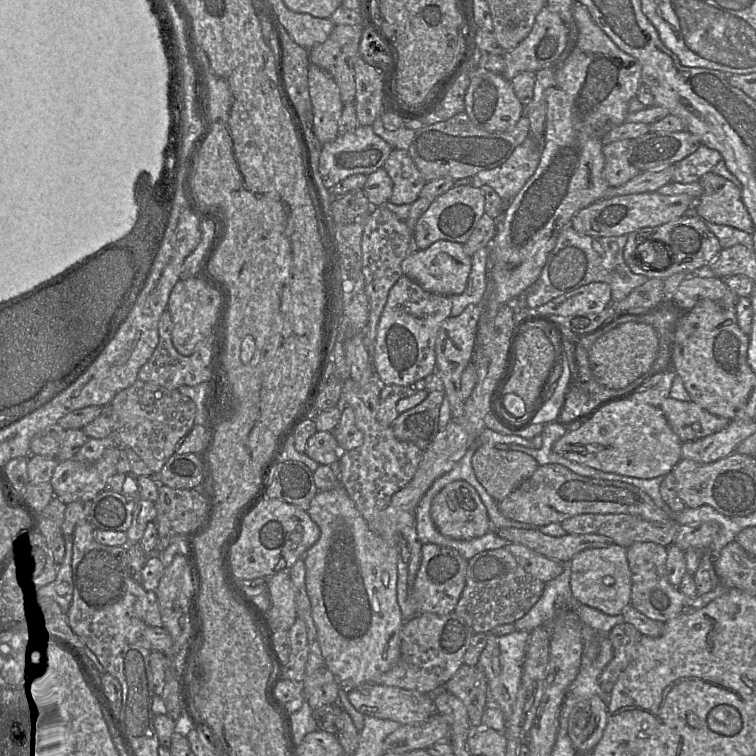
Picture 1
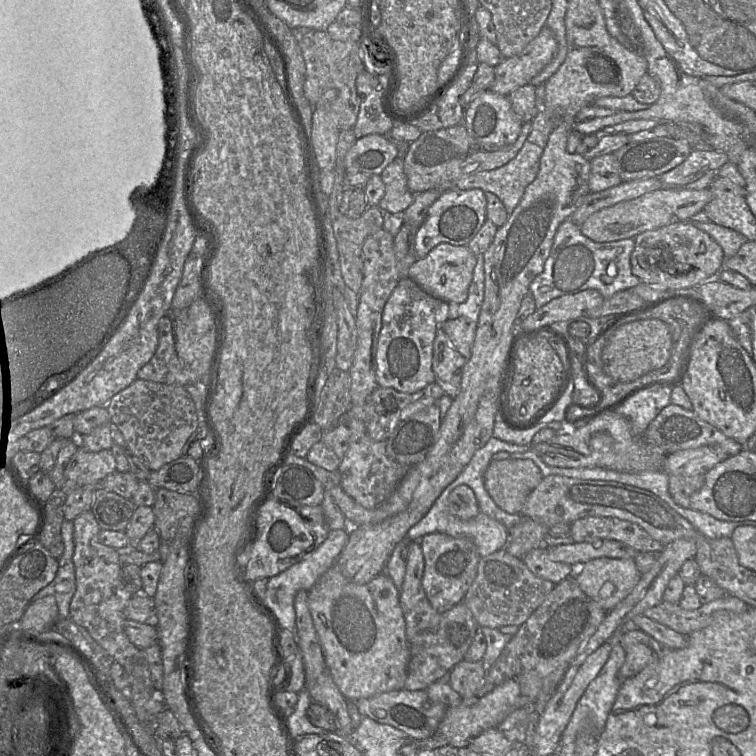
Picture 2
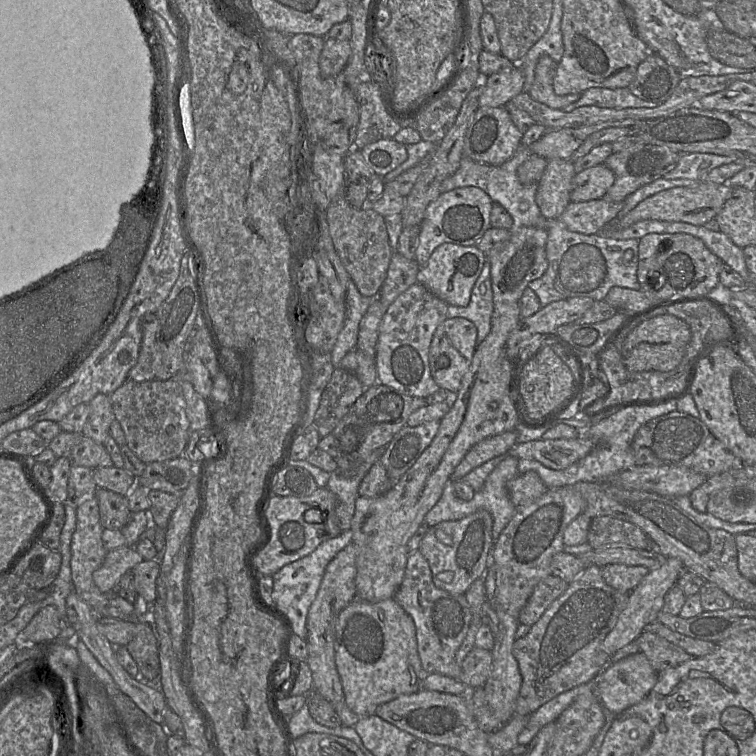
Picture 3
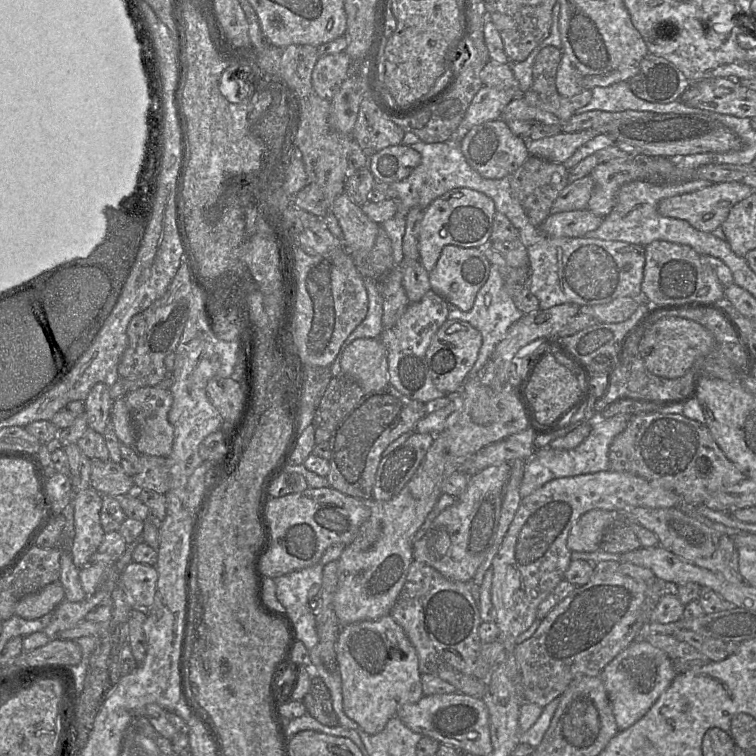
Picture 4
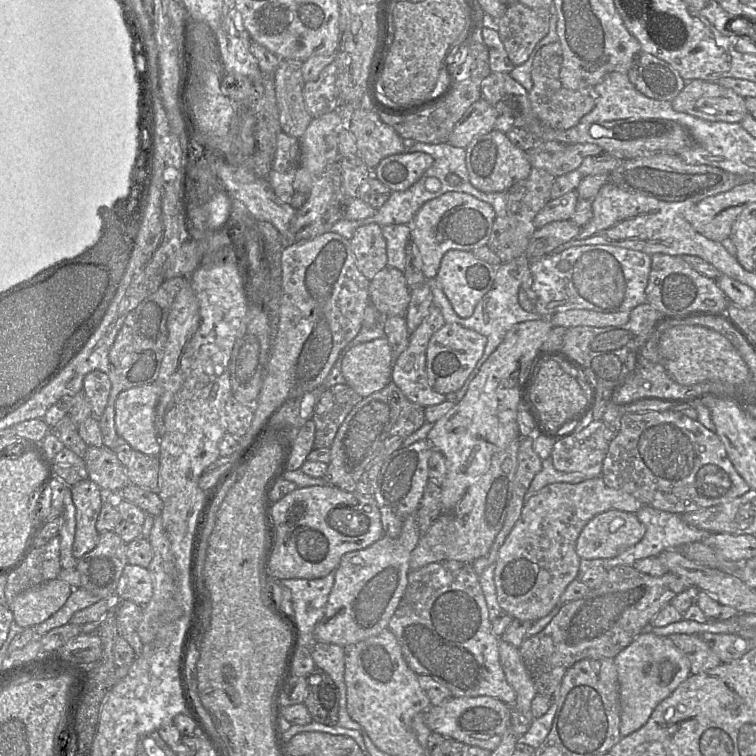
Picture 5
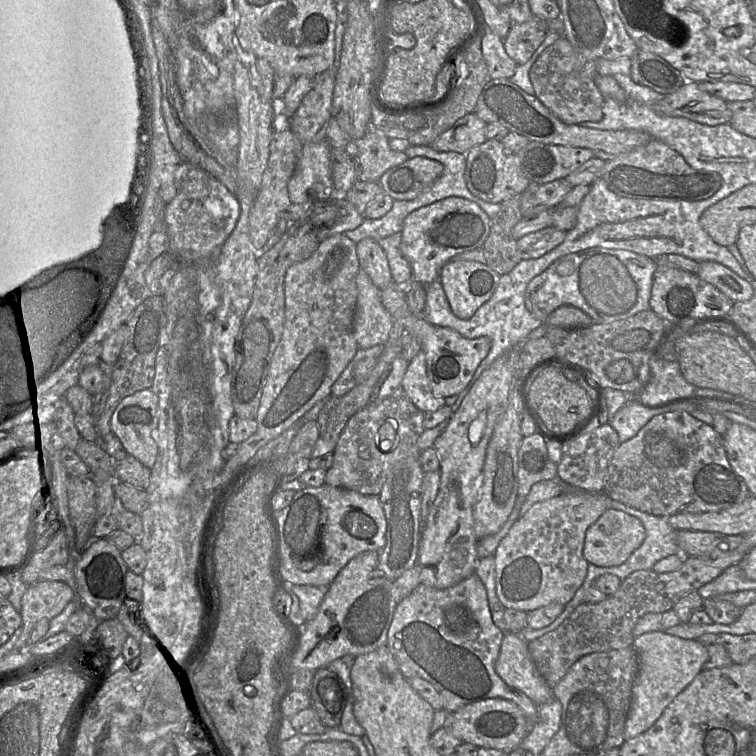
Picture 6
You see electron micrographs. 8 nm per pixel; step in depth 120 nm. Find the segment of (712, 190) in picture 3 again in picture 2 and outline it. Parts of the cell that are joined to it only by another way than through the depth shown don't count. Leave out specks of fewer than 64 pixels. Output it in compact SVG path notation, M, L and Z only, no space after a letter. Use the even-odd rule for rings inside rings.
M664 188L646 193L632 200L622 201L590 215L580 226L582 234L595 242L612 242L635 238L638 234L656 230L675 222L690 221L710 200L710 190Z

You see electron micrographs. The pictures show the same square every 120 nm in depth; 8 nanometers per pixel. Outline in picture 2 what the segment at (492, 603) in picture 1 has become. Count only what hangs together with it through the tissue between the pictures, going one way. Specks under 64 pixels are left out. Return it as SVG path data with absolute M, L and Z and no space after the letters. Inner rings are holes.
M503 548L481 557L477 567L477 575L462 602L470 609L480 628L499 629L508 625L521 626L543 603L554 587L553 582L536 576L521 559L512 556Z

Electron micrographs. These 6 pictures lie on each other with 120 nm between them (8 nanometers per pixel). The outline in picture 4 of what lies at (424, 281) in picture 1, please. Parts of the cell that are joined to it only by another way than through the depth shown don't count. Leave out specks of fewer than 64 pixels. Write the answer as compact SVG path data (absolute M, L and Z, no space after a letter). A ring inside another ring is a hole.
M446 245L440 257L429 273L431 289L442 296L449 304L462 311L470 311L479 289L486 283L491 263L486 258L482 248L463 248Z

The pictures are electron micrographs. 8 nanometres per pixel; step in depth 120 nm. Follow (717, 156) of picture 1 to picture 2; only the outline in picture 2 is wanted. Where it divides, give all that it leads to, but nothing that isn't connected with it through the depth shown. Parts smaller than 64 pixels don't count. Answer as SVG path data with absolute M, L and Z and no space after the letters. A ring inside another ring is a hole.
M693 149L685 161L663 173L659 179L664 188L682 188L698 180L708 171L717 171L728 161L724 152Z

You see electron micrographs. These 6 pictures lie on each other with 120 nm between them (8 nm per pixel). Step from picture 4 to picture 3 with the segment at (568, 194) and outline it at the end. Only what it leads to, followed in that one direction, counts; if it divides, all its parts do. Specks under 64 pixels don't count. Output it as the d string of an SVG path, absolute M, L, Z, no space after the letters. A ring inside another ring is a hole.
M604 163L577 173L572 181L571 202L603 198L615 182L615 174Z

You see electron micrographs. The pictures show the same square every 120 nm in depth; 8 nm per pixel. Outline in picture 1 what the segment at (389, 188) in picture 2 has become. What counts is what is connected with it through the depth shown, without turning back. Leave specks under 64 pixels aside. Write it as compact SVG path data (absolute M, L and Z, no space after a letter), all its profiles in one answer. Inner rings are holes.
M393 149L383 168L393 181L389 202L395 205L414 203L427 181L416 167L408 150Z

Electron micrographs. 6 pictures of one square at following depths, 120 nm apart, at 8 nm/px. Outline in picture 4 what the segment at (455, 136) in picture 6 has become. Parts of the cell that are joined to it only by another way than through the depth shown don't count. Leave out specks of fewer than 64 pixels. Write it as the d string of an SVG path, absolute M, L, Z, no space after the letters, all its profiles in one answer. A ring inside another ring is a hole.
M483 85L474 96L459 126L474 126L500 118L504 108L514 99L510 92Z

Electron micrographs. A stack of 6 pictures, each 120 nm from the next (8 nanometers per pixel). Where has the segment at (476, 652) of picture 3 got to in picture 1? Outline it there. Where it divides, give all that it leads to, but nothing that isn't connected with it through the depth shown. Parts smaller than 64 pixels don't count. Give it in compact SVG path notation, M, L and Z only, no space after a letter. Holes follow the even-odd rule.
M462 664L445 683L445 691L459 698L468 713L473 729L481 729L482 714L487 707L487 682L477 666Z

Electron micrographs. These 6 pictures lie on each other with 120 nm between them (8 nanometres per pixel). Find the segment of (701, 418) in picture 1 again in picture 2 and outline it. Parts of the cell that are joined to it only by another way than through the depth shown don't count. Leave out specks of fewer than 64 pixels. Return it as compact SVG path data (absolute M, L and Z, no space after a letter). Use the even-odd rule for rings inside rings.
M672 403L664 407L648 425L643 433L643 438L648 444L660 448L666 455L679 450L695 449L703 446L719 448L728 457L734 456L743 450L740 443L702 420L693 410L687 410Z

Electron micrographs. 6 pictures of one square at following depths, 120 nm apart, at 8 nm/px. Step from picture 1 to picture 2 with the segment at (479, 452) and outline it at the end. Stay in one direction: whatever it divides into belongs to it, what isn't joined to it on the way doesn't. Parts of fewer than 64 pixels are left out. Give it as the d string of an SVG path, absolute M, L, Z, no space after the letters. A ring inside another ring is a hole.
M492 459L484 473L484 486L498 507L510 514L521 514L527 497L543 477L530 459Z

